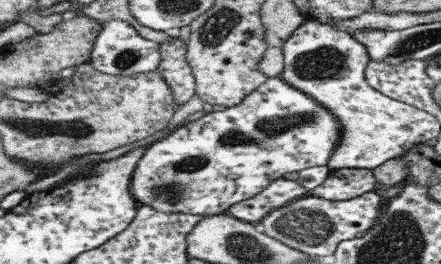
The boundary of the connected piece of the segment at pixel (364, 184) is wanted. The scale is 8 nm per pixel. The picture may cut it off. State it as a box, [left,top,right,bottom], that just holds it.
[305,167,377,200]

